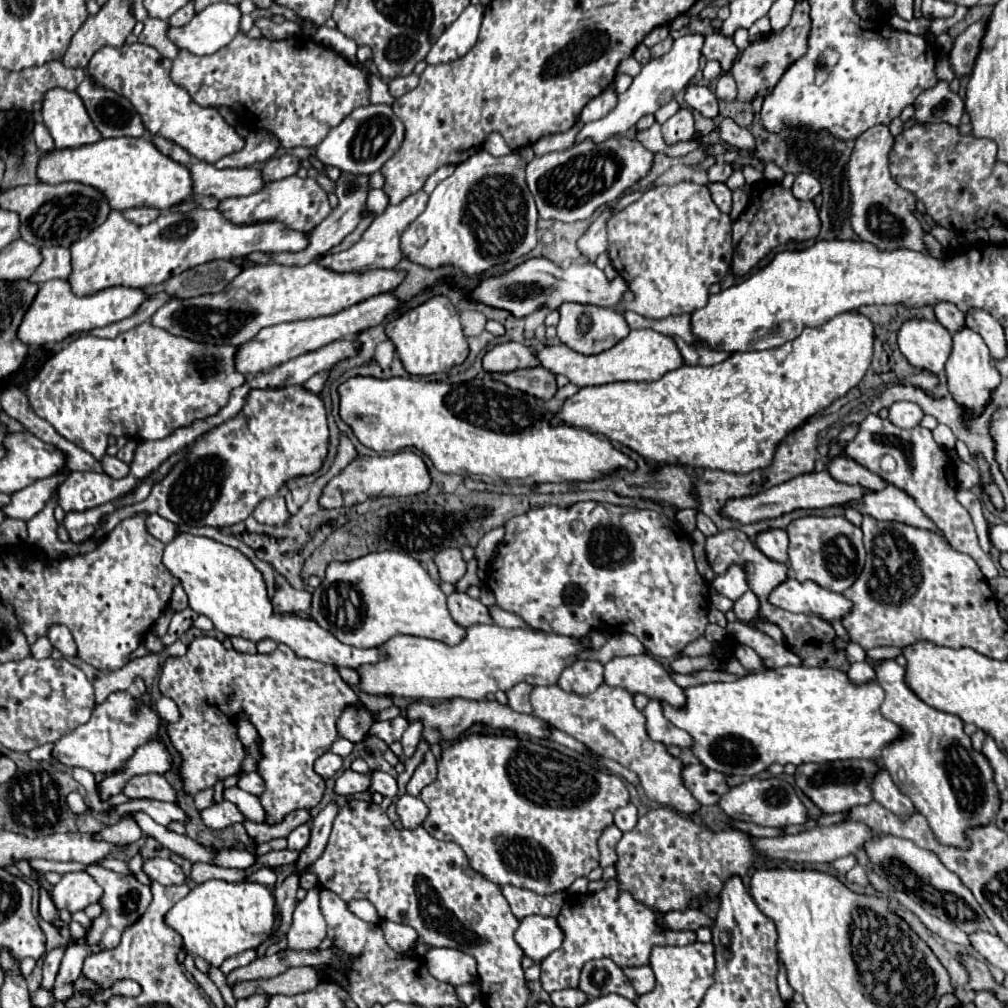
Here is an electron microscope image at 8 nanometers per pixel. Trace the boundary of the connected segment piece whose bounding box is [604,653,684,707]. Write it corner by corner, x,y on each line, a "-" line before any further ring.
648,653
636,657
614,657
604,665
604,683
644,693
650,699
668,701
672,707
684,703
682,689
670,679
670,671

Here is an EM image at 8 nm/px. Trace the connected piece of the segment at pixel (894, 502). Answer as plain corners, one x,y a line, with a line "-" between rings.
886,485
882,491
870,491
866,493
866,497
862,497
862,505
844,505
844,509
848,507
878,521
900,521
906,525
940,533
936,525
916,507
914,499
910,499
904,491
896,489
894,485

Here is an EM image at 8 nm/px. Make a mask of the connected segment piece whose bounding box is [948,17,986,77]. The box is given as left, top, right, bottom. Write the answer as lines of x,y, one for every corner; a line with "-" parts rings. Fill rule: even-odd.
986,17
974,25
970,25
962,35
958,35
954,39
954,45
952,45
948,59
950,59
950,67
952,67
956,77
970,75
974,59
976,59
978,49
980,49
980,39
984,35
984,27
986,27

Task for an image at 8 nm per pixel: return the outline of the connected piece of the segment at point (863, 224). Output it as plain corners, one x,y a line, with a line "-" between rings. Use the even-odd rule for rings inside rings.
874,125
856,139
850,163
848,163
848,183
850,183
850,201
852,201
852,229
856,235
872,243
878,249
910,249
918,253
928,253
924,243
924,229
920,221
912,215
916,209
916,199
910,191
902,189
890,175
888,153
892,149
894,137
888,131
888,125

